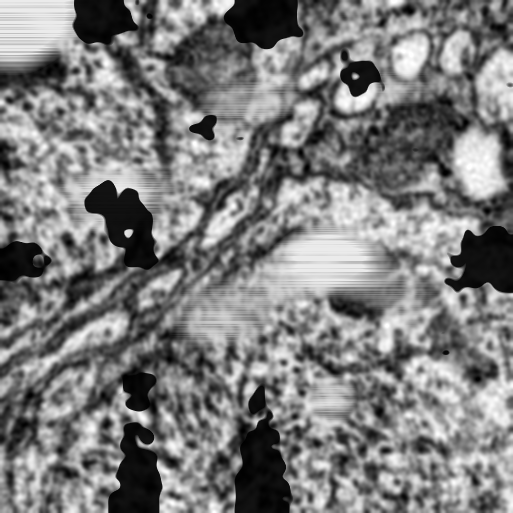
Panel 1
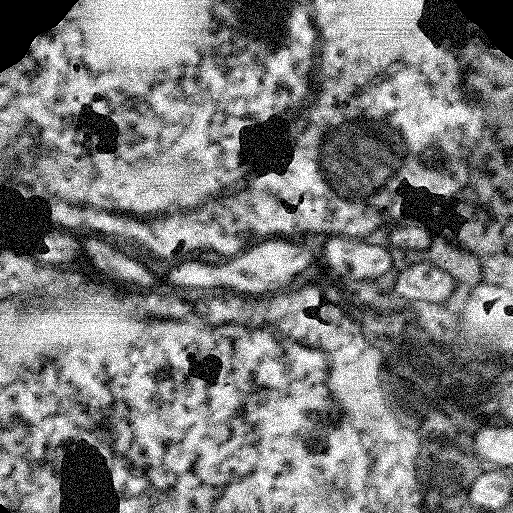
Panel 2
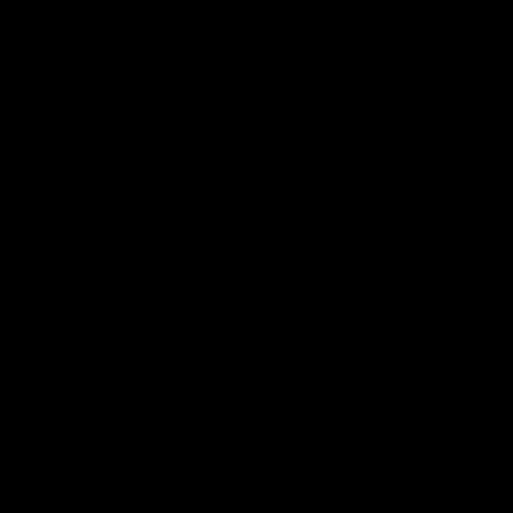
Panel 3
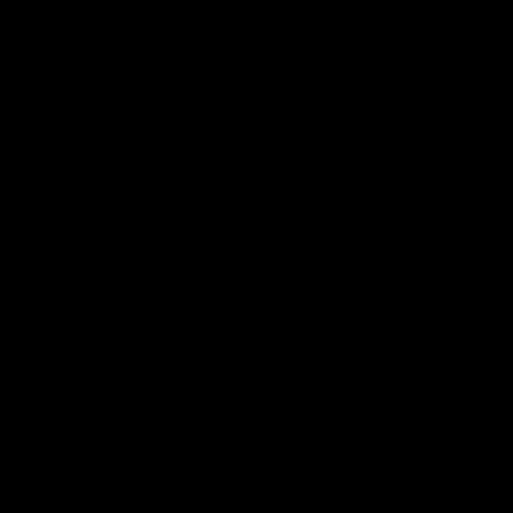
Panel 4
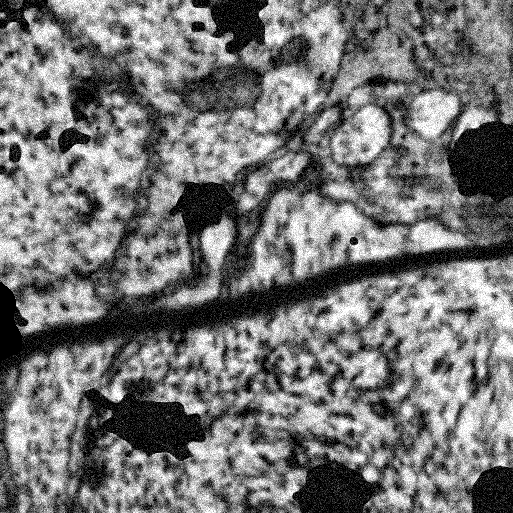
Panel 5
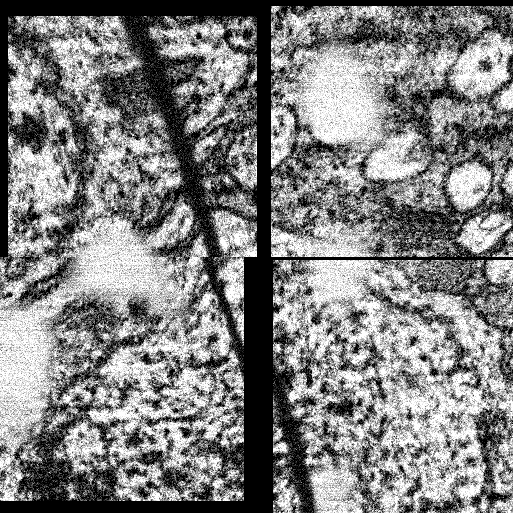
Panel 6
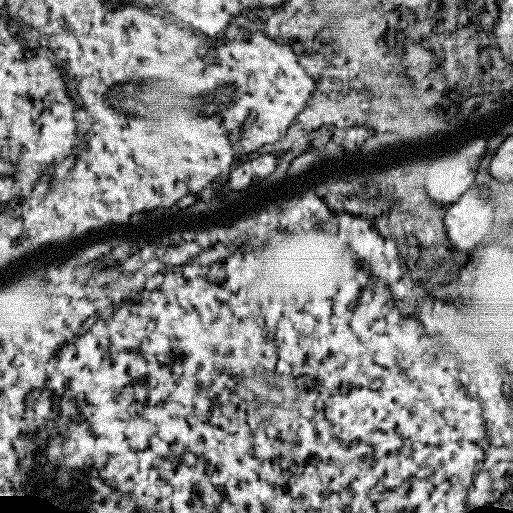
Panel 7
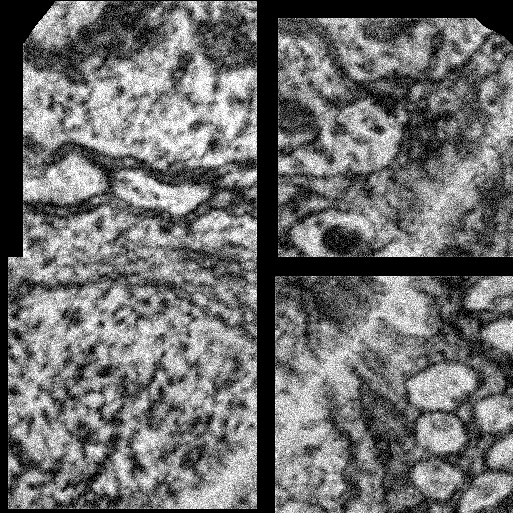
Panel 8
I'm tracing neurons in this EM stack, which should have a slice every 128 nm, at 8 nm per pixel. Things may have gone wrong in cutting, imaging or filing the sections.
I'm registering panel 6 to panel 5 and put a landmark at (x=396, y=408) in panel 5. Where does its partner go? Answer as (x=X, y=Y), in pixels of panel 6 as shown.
(x=338, y=426)

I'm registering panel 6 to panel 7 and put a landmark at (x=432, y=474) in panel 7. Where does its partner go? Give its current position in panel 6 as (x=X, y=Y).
(x=443, y=468)

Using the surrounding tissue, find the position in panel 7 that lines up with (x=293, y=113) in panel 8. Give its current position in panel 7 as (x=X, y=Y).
(x=189, y=106)

